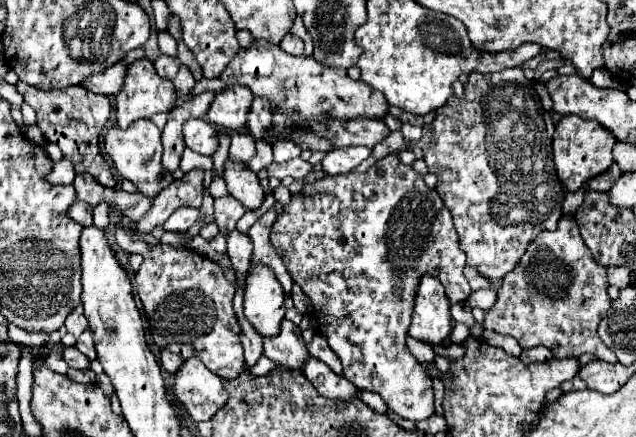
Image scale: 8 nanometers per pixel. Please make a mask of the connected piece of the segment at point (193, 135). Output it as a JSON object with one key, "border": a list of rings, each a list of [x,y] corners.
{"border":[[[193,118],[183,126],[183,136],[185,136],[185,146],[191,148],[193,152],[213,156],[215,150],[219,148],[219,134],[217,128],[205,120]]]}

